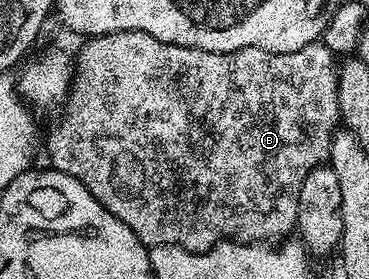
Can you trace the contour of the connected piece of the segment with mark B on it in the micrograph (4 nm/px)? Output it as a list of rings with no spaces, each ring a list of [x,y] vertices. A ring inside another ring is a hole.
[[[116,32],[115,34],[107,34],[106,36],[95,36],[86,39],[82,44],[85,45],[79,50],[76,49],[75,52],[73,82],[69,90],[69,95],[64,101],[63,107],[60,109],[60,112],[62,111],[61,117],[54,122],[53,129],[50,130],[49,137],[45,140],[45,148],[49,151],[49,160],[53,163],[50,164],[52,171],[67,174],[71,178],[78,180],[83,186],[87,186],[87,190],[93,197],[95,197],[107,211],[115,214],[115,218],[119,218],[119,222],[131,226],[134,234],[149,248],[163,246],[164,244],[176,244],[178,248],[182,248],[188,252],[209,252],[215,245],[222,242],[236,242],[239,244],[277,242],[285,238],[280,238],[280,236],[285,236],[288,232],[292,233],[294,229],[296,229],[299,186],[303,186],[303,178],[307,178],[307,174],[311,174],[311,170],[322,167],[322,165],[328,161],[329,147],[333,141],[333,134],[338,131],[339,121],[341,120],[339,98],[337,97],[337,73],[339,71],[339,64],[335,59],[334,52],[330,50],[327,45],[314,42],[294,52],[268,52],[262,48],[240,48],[234,52],[212,52],[211,50],[203,50],[202,48],[188,48],[187,46],[179,46],[178,44],[168,44],[159,38],[151,38],[151,34],[143,34],[142,32]]]

